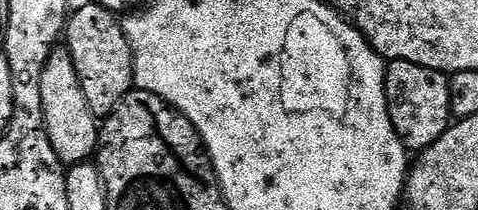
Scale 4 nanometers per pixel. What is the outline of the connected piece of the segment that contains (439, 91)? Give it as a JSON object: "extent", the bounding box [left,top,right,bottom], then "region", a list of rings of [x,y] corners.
{"extent":[385,61,449,151],"region":[[[395,61],[388,66],[385,75],[385,98],[391,115],[391,123],[406,150],[420,151],[431,147],[449,130],[449,77],[446,74],[419,67],[415,63]]]}

